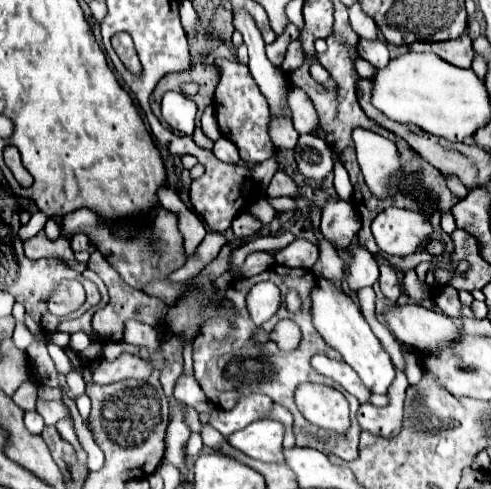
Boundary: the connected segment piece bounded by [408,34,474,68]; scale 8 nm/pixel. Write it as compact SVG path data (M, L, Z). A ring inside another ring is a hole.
M464 34L462 38L448 40L448 42L414 42L408 46L410 52L434 52L442 60L458 66L458 68L470 68L474 50L472 40Z

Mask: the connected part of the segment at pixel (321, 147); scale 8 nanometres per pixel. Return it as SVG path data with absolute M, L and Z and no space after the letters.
M304 134L304 136L300 136L294 150L296 150L298 170L306 178L324 180L334 170L332 150L324 140L320 140L312 134Z

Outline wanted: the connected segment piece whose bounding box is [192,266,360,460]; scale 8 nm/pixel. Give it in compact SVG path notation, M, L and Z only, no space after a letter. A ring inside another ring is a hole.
M272 266L268 268L266 272L262 272L262 276L258 278L252 278L252 280L238 280L232 284L232 288L228 290L228 296L230 296L230 302L236 304L236 308L240 310L238 314L238 320L234 324L226 324L222 326L222 320L210 320L204 324L204 328L200 330L200 336L194 340L193 346L193 369L196 380L200 387L204 391L206 397L212 404L216 404L216 408L222 408L222 410L230 410L236 400L242 396L242 394L248 394L248 392L262 392L266 396L270 396L276 404L288 408L294 416L294 436L296 436L296 446L310 446L310 448L316 448L320 452L328 452L332 454L334 448L338 446L338 456L342 460L354 460L358 456L358 436L360 436L360 426L356 422L356 410L360 406L360 402L350 396L340 384L336 384L334 380L330 378L324 378L320 374L316 374L310 366L310 358L314 354L328 354L328 358L336 358L340 360L340 354L334 350L334 348L328 348L328 344L324 344L324 338L320 334L316 334L314 330L314 324L312 324L312 314L310 314L310 308L304 304L302 312L300 314L290 314L286 312L284 306L280 306L280 310L274 314L274 318L264 324L268 332L274 330L274 324L282 318L288 318L292 322L296 322L300 326L300 332L302 332L302 340L300 340L300 346L292 352L284 352L278 348L276 342L266 342L264 346L256 346L250 342L250 336L254 332L254 322L248 314L248 308L246 308L246 294L248 290L260 282L260 280L272 280L280 290L282 290L282 296L288 288L296 288L300 290L302 294L302 300L308 302L310 296L312 296L312 290L316 286L316 276L312 270L304 270L304 268L288 268L288 266ZM302 382L316 382L316 384L326 384L326 386L332 386L332 388L338 388L342 390L342 394L348 398L350 402L350 418L352 418L352 426L350 426L350 434L344 434L344 436L336 436L334 440L328 436L328 432L312 426L306 418L302 418L302 414L298 412L296 404L294 404L294 390L298 388L298 384ZM306 432L314 432L318 434L320 438L328 438L328 442L314 442L314 440L308 440L306 438Z

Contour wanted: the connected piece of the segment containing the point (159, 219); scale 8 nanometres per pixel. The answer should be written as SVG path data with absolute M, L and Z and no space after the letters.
M154 206L148 216L130 216L106 220L94 210L80 208L64 216L62 220L64 234L72 236L76 232L86 232L104 258L120 272L124 282L134 288L142 288L146 282L160 278L164 280L170 272L178 270L186 262L184 238L178 230L178 216L162 206Z

